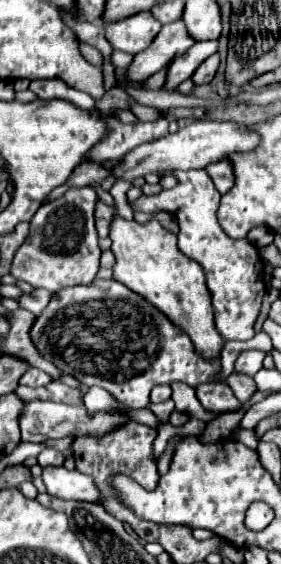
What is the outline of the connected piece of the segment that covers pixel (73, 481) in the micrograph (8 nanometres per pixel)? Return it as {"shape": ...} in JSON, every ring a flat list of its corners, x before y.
{"shape":[[46,466,42,472,42,480,48,488,48,494,62,500,86,500,102,504,100,490,92,478,80,474,78,470,66,470,64,466]]}

